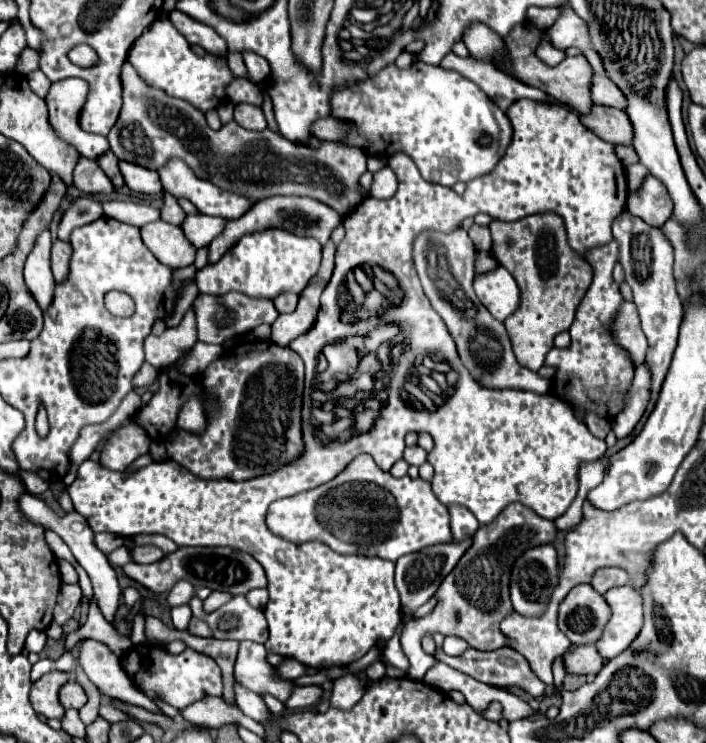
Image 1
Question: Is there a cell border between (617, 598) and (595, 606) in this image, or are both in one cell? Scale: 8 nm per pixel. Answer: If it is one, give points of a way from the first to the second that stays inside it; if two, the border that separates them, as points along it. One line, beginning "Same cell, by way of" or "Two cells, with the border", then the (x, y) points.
Two cells, with the border (595, 645), (599, 637), (602, 637), (603, 629), (606, 627), (607, 621), (611, 616), (610, 606), (608, 606), (604, 595)

